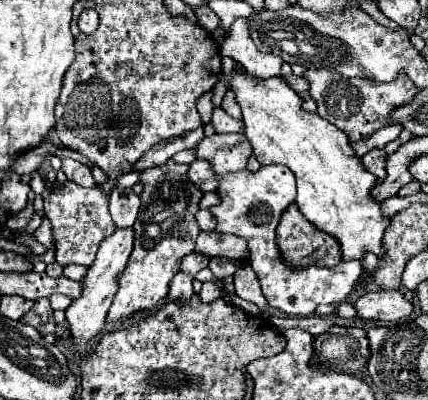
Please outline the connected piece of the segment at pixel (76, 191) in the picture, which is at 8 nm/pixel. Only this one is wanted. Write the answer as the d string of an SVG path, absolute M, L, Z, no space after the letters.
M65 181L61 189L53 191L45 197L45 213L53 225L53 239L55 239L55 257L59 265L91 265L101 241L109 237L117 227L109 215L109 193L105 193L99 185L97 187L79 187L71 181Z

